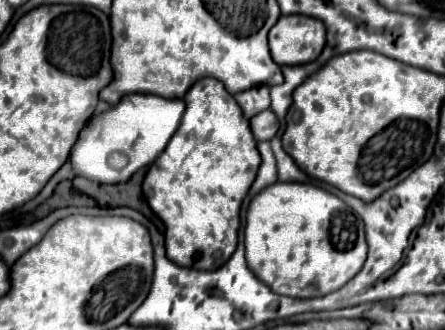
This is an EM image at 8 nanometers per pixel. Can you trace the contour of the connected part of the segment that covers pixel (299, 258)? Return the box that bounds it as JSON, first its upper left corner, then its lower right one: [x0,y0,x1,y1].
[244,182,368,298]

